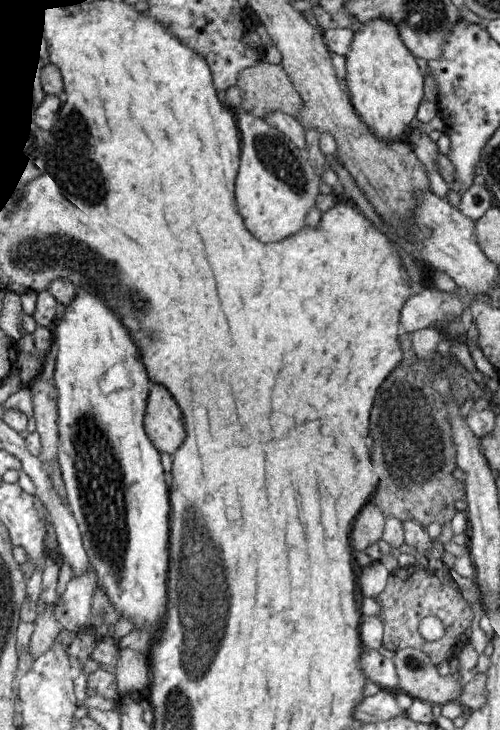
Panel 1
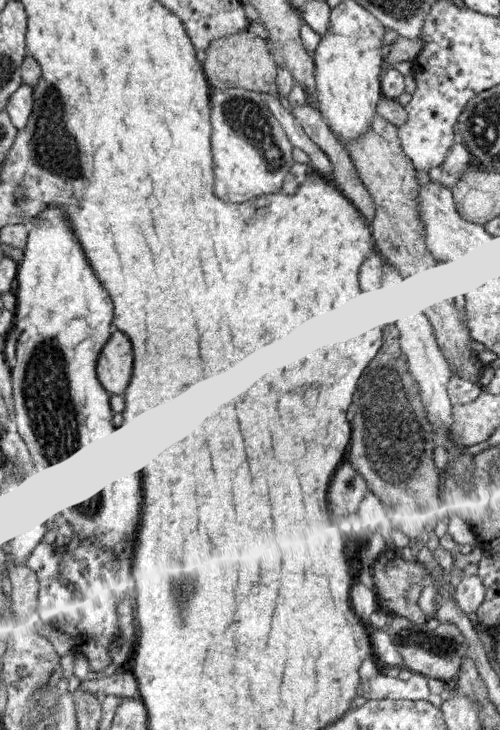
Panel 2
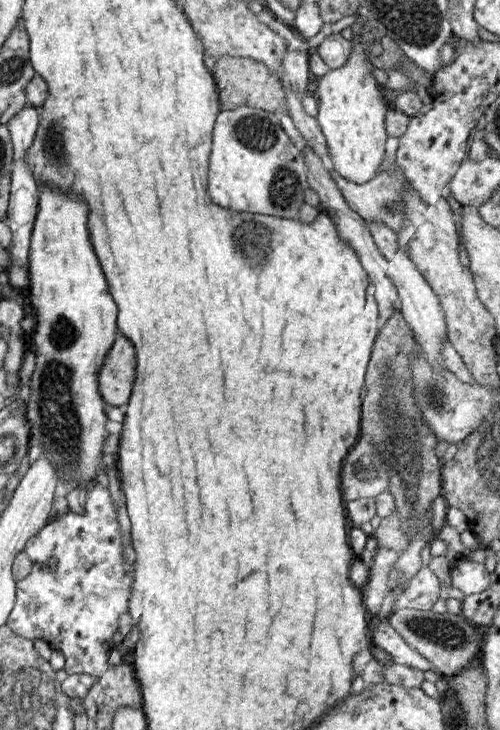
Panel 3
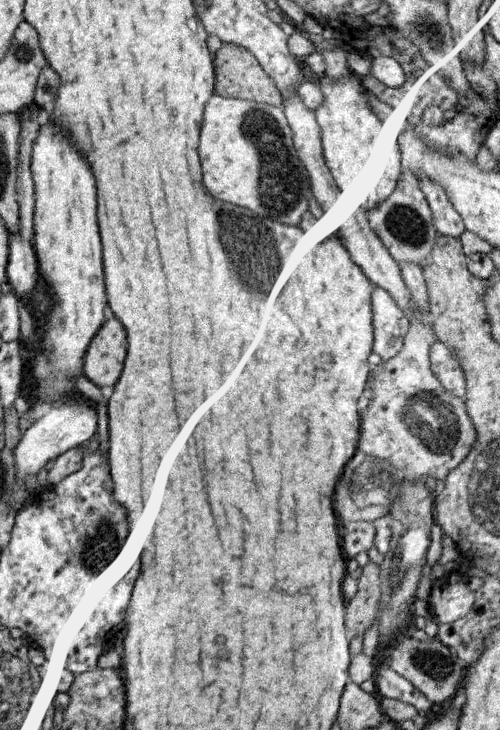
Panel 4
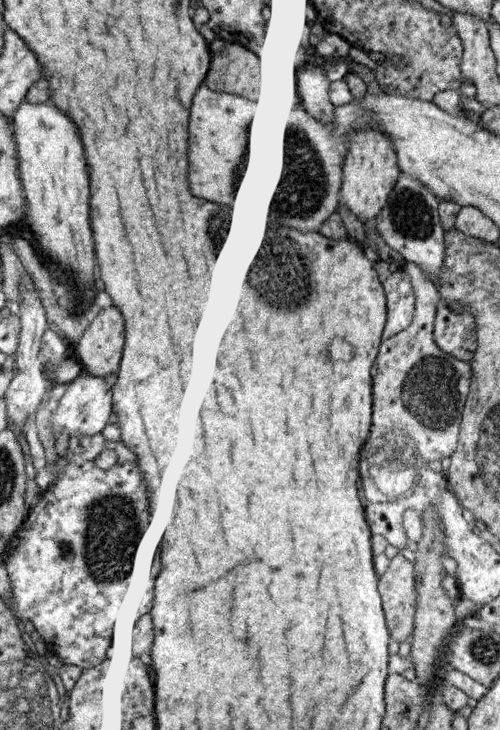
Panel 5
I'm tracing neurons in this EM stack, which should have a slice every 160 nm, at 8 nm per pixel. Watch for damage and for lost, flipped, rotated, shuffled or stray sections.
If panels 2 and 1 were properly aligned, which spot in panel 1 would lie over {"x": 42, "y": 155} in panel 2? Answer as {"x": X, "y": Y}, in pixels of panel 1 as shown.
{"x": 67, "y": 179}

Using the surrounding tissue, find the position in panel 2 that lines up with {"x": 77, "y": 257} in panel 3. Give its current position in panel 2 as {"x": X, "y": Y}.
{"x": 71, "y": 244}

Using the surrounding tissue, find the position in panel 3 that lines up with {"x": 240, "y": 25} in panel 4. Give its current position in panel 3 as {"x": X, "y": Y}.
{"x": 244, "y": 35}

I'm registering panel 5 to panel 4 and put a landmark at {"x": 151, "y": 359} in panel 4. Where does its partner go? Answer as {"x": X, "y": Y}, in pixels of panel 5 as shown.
{"x": 151, "y": 355}

